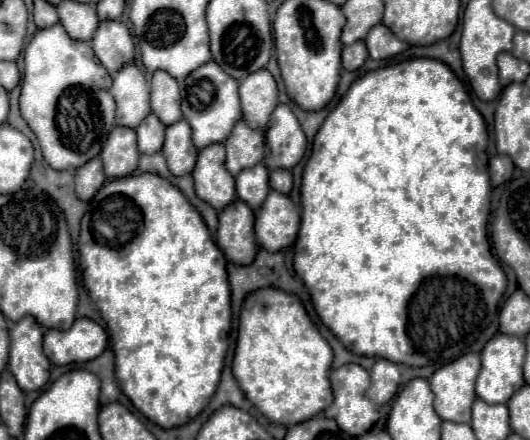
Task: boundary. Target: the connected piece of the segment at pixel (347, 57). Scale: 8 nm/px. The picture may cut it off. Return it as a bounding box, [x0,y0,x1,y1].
[341,41,367,71]

